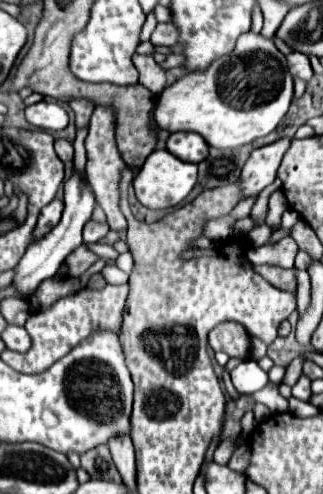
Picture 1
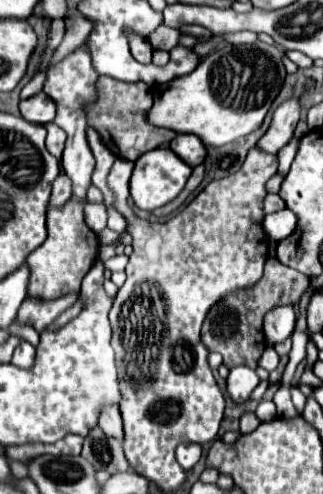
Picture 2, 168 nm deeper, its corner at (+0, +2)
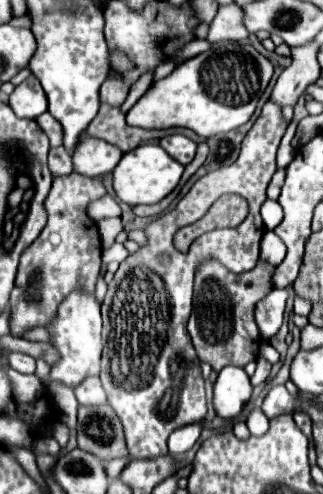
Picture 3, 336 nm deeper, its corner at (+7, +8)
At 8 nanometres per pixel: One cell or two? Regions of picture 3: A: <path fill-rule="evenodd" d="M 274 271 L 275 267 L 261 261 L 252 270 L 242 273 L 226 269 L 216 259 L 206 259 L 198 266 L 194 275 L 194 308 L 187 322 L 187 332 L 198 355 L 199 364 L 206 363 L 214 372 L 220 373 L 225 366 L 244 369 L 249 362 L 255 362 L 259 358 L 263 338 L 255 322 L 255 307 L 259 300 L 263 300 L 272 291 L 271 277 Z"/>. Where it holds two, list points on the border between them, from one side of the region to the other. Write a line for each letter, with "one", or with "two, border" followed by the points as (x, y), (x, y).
A: one

